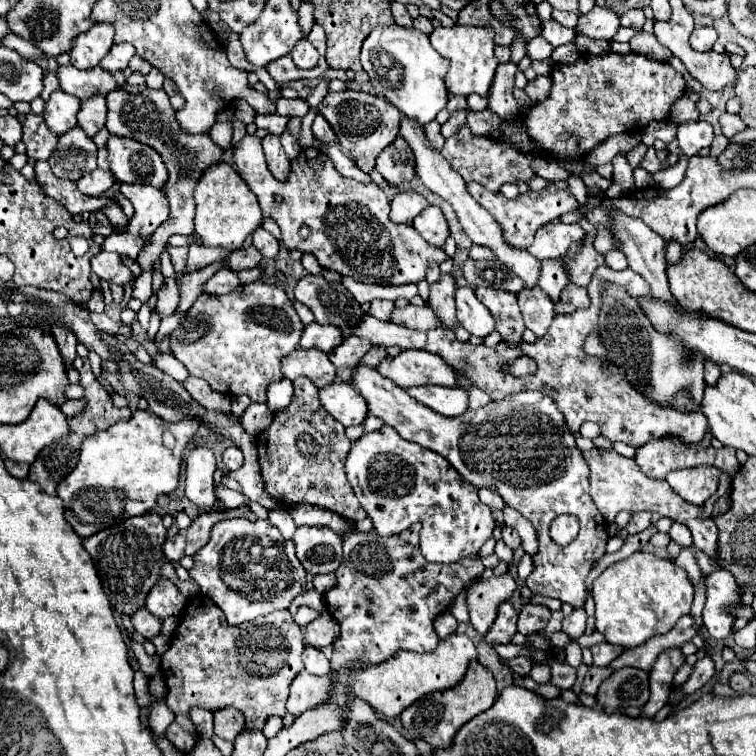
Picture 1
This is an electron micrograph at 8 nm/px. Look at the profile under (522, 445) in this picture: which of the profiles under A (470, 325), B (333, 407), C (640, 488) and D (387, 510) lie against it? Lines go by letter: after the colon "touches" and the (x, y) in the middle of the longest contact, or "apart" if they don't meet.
A: apart
B: touches (361, 396)
C: touches (589, 491)
D: touches (432, 451)

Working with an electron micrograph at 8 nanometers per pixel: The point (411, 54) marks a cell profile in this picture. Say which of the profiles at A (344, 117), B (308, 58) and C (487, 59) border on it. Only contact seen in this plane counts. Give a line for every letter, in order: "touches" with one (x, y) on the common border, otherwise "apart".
A: touches (389, 102)
B: apart
C: touches (445, 58)

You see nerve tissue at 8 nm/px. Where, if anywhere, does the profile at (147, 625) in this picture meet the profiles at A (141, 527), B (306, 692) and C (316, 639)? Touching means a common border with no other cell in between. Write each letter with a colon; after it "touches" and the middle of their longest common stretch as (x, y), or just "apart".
A: touches (136, 611)
B: apart
C: apart

